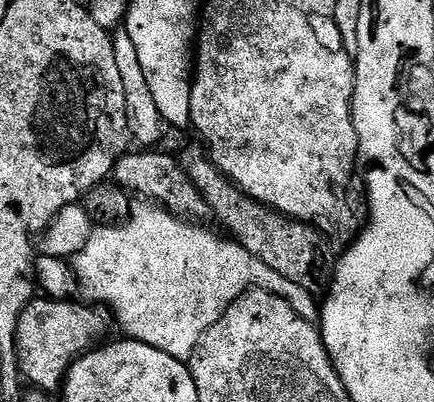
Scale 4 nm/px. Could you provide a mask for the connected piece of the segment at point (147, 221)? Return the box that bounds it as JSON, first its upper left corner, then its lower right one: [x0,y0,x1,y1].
[72,204,320,363]

